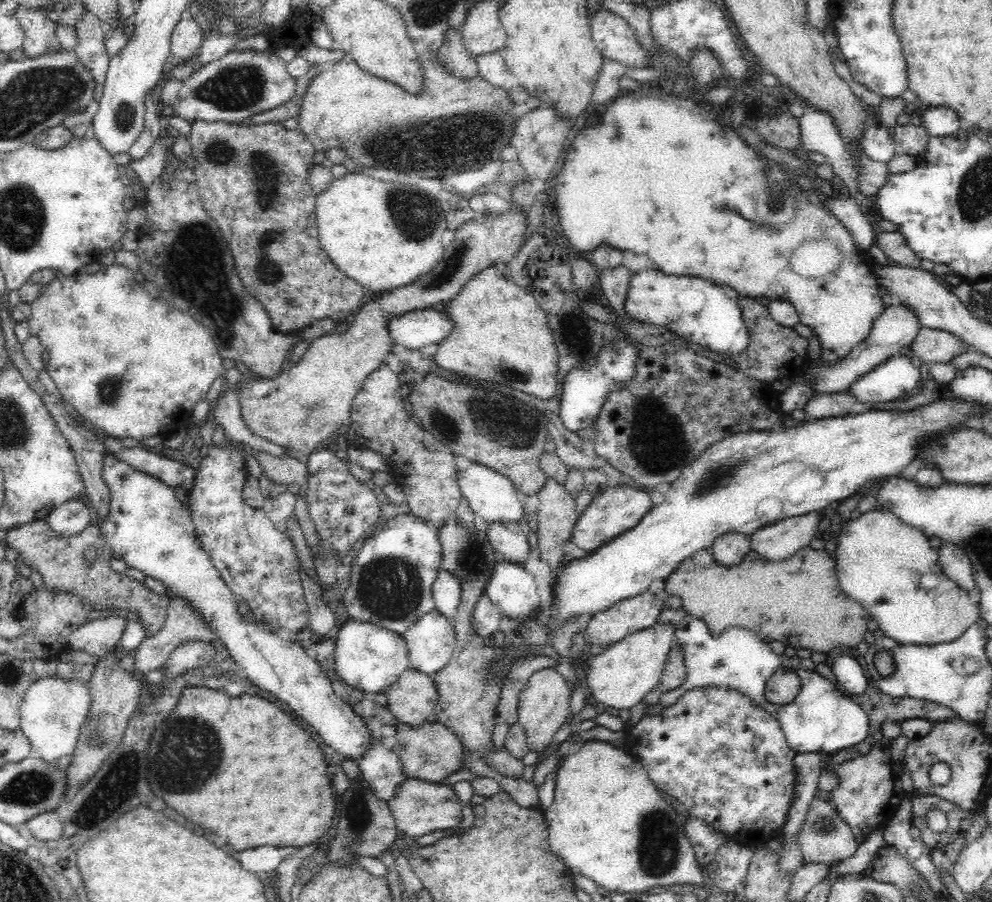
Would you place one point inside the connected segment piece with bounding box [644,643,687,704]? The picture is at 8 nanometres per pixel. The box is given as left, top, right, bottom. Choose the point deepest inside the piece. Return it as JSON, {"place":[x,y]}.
{"place":[674,673]}

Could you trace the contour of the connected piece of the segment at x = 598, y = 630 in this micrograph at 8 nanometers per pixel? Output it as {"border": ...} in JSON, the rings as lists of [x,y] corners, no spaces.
{"border":[[[648,590],[597,612],[584,631],[584,644],[610,646],[634,632],[646,630],[658,622],[663,598]]]}

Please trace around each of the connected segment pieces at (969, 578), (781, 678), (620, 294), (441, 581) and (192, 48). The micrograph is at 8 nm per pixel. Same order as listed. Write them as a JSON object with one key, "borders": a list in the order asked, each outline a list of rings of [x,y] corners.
{"borders":[[[[942,542],[938,549],[938,564],[945,576],[968,593],[975,588],[973,566],[970,559],[955,544]]],[[[794,670],[776,671],[768,679],[766,690],[764,690],[765,700],[778,705],[790,704],[794,698],[802,694],[803,686]]],[[[624,265],[613,269],[604,269],[599,273],[598,283],[600,283],[600,288],[602,288],[604,296],[608,298],[617,317],[625,314],[624,300],[626,300],[628,294],[629,280],[632,273]]],[[[440,570],[432,586],[435,609],[448,619],[452,618],[460,604],[460,582],[446,570]]],[[[192,17],[182,18],[171,36],[171,59],[189,60],[197,54],[206,35]]]]}

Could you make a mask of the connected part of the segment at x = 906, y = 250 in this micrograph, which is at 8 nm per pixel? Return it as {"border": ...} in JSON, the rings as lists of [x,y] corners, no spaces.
{"border":[[[878,229],[875,241],[888,257],[889,262],[892,261],[898,265],[920,269],[921,259],[915,256],[899,231],[887,232]]]}

